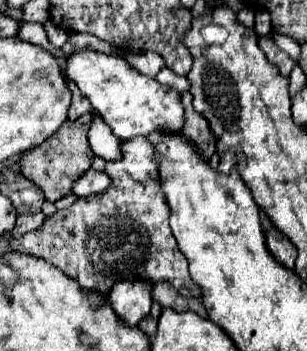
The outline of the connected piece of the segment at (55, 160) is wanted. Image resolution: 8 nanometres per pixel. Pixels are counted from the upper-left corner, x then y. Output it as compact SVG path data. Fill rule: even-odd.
M83 114L77 120L65 120L61 130L57 130L57 134L49 138L49 142L43 142L41 146L37 146L37 150L29 150L23 154L21 172L29 180L37 182L37 186L41 186L49 202L57 202L63 196L71 194L73 182L91 168L93 158L95 158L95 154L89 148L89 140L87 140L91 120L93 120L93 114Z

